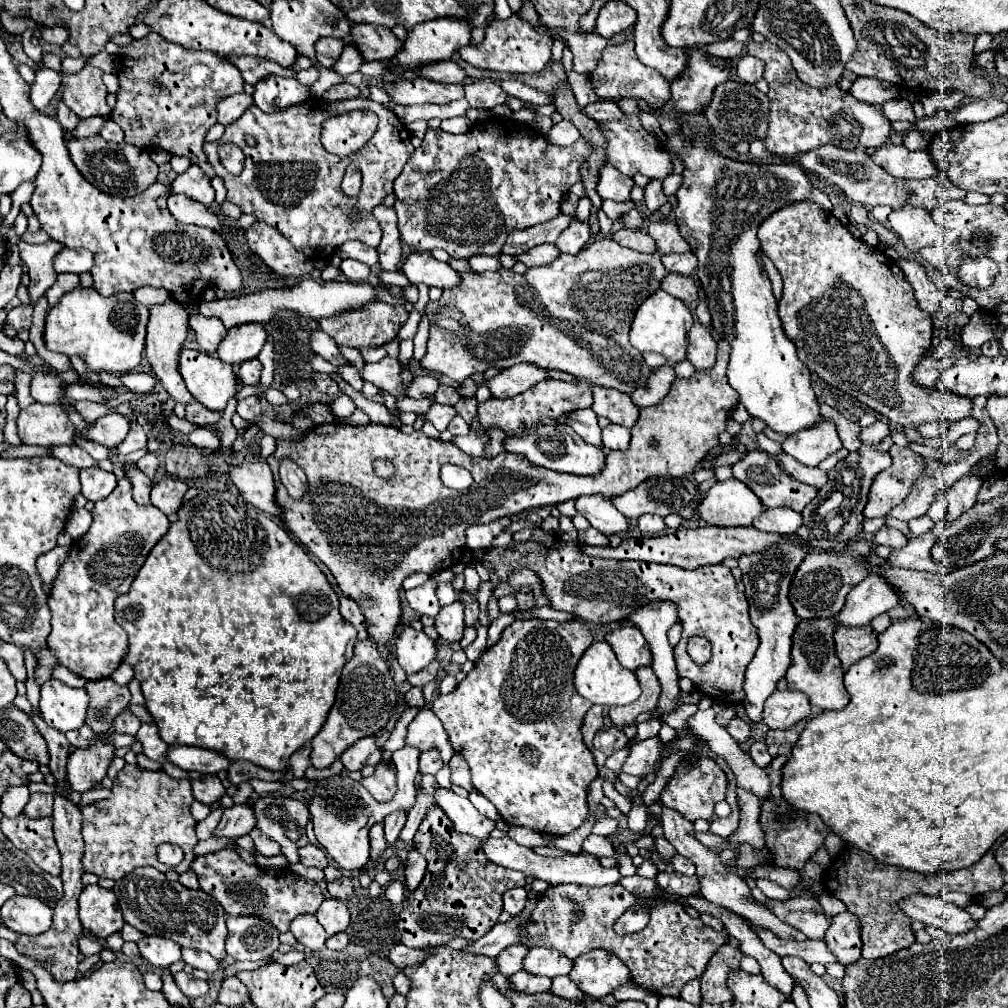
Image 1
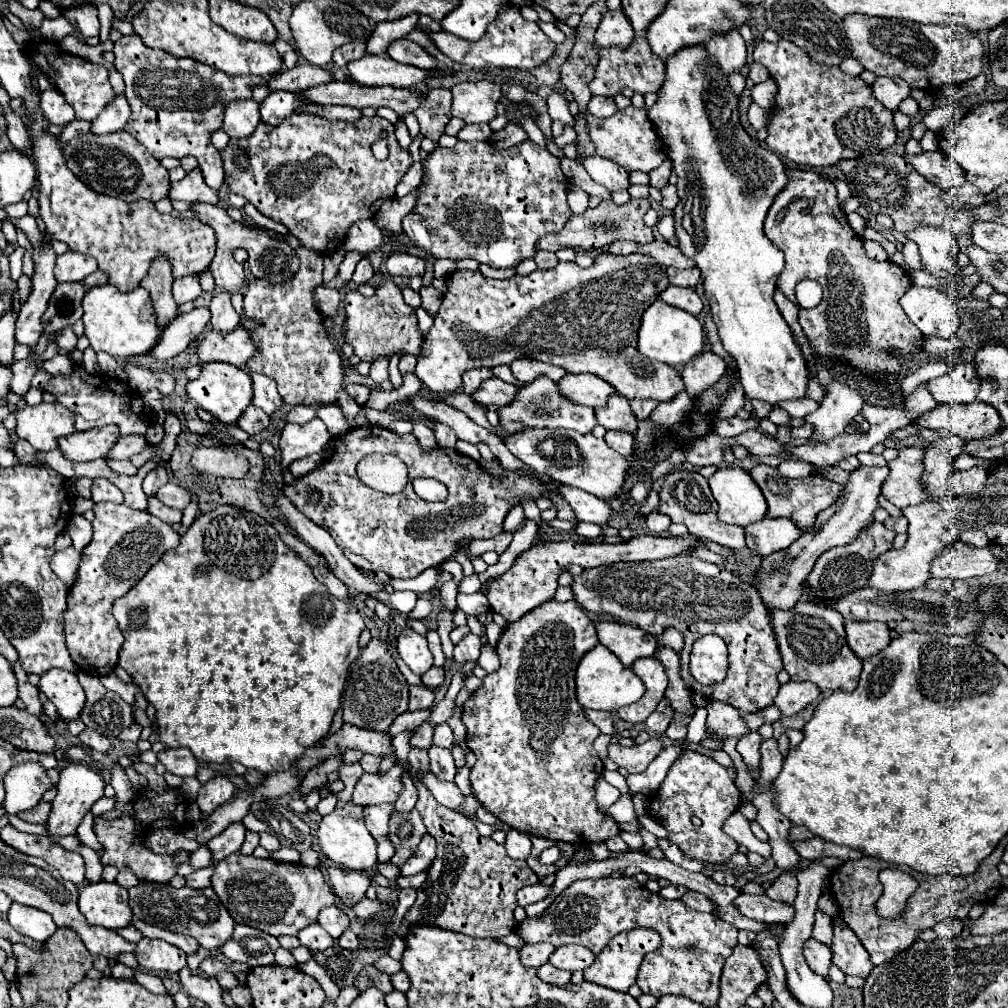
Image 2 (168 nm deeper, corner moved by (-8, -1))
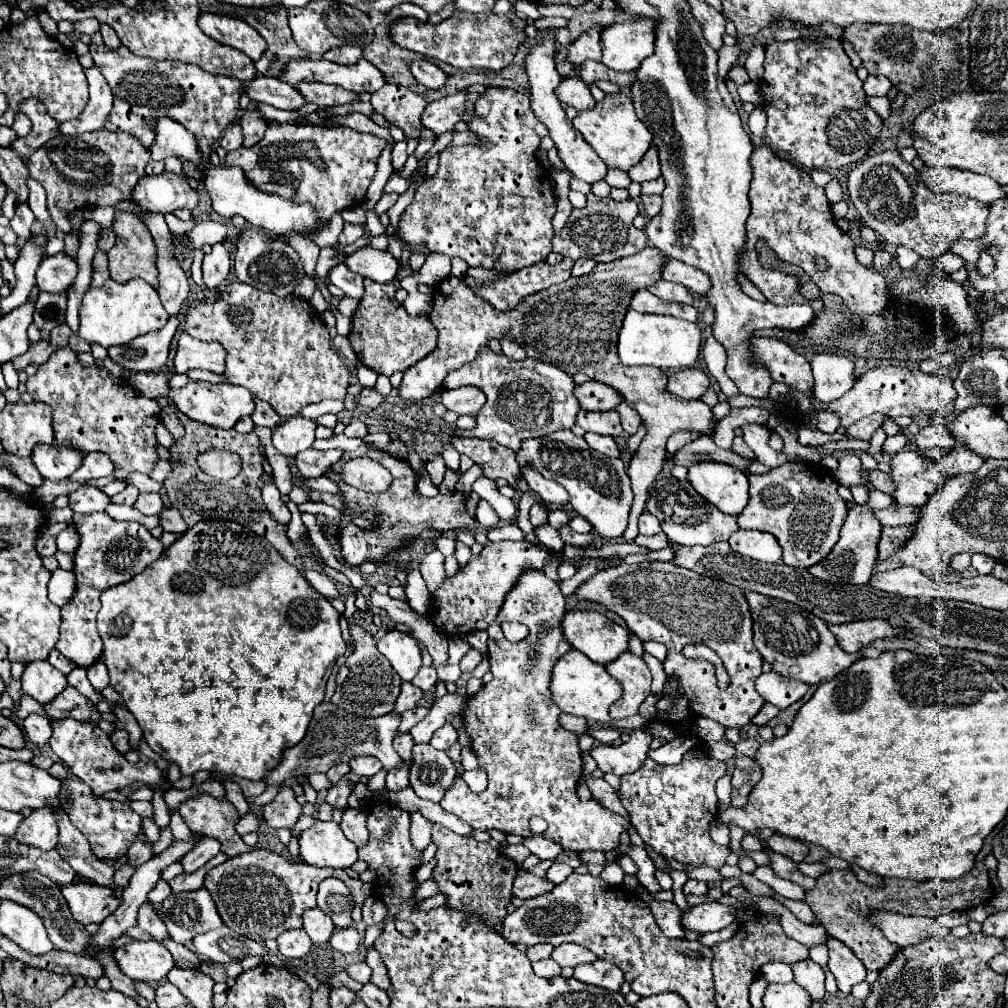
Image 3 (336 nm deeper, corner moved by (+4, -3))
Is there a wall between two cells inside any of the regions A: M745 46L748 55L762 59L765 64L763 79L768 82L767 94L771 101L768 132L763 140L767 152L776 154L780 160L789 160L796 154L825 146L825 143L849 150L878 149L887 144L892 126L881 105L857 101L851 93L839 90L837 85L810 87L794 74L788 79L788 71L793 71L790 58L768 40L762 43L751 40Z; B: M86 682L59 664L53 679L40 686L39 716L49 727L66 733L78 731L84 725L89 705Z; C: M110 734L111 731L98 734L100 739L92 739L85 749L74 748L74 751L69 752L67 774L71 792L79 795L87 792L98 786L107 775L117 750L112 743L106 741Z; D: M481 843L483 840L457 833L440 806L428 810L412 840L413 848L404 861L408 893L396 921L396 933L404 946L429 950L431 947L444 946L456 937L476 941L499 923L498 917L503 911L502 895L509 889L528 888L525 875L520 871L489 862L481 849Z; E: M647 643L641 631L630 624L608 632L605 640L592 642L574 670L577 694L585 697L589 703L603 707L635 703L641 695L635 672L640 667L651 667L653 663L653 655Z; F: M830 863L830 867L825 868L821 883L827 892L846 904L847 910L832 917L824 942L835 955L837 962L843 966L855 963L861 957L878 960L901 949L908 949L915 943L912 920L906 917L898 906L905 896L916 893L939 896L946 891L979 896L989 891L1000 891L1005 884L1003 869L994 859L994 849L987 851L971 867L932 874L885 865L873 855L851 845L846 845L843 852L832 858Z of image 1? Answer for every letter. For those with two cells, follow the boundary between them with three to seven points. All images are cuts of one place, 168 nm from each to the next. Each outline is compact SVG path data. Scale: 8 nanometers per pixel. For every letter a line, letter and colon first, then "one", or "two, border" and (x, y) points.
A: one
B: two, border (53, 679), (59, 679), (69, 686), (84, 687)
C: one
D: two, border (413, 848), (425, 859), (426, 869), (419, 884), (408, 893)
E: two, border (605, 640), (619, 663), (634, 672)
F: two, border (847, 910), (859, 920), (862, 943), (861, 956)

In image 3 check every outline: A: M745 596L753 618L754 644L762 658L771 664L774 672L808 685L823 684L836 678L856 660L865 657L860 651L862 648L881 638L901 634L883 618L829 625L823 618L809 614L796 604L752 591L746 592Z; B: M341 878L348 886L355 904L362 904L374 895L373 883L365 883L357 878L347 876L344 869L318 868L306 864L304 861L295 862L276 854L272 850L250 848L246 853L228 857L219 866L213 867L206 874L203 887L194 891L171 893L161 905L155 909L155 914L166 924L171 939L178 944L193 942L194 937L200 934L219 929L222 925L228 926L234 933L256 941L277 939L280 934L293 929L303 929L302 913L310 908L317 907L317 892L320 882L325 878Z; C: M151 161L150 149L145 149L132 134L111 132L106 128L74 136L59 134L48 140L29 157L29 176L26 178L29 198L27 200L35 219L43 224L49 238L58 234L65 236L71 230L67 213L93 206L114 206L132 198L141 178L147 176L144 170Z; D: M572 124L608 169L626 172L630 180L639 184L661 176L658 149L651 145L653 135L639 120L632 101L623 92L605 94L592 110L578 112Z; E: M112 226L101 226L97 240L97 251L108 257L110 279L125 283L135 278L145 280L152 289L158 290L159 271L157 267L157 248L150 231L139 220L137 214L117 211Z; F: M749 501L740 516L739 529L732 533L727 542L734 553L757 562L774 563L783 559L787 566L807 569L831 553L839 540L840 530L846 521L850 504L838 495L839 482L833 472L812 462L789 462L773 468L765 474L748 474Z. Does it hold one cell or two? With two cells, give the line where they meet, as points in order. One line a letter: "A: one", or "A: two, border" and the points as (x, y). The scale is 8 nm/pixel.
A: two, border (829, 625), (828, 627), (836, 642), (845, 651), (860, 651)
B: two, border (203, 886), (211, 897), (223, 924)
C: two, border (29, 176), (42, 186), (46, 197), (47, 212), (58, 233)
D: two, border (651, 145), (639, 162), (627, 173)
E: two, border (113, 225), (115, 244), (107, 252), (107, 255)
F: two, border (739, 529), (759, 529), (771, 533), (782, 551), (783, 558)

